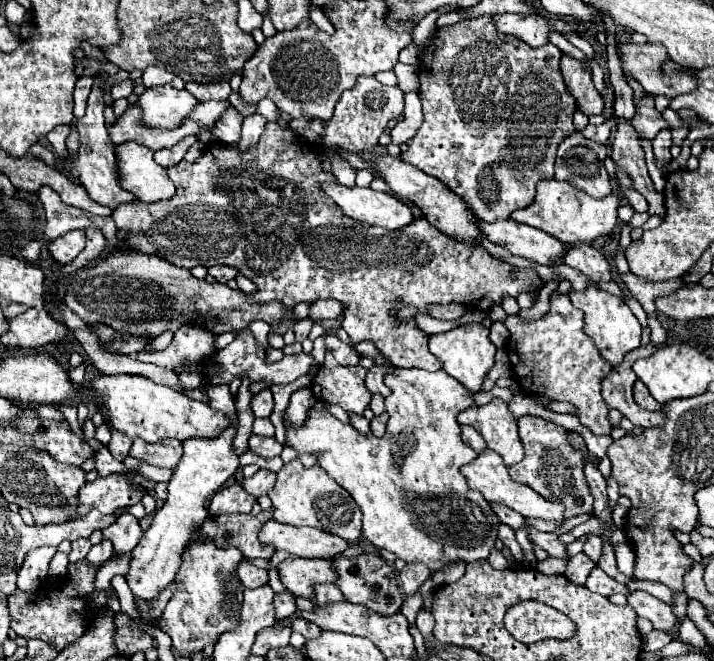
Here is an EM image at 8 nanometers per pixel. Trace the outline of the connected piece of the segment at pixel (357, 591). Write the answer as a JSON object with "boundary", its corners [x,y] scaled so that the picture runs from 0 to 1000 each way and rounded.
{"boundary":[[[507,838],[501,844],[476,841],[465,847],[465,856],[468,856],[468,865],[473,868],[471,887],[479,893],[482,908],[493,914],[510,914],[535,932],[549,932],[560,923],[566,905],[557,890],[557,874],[555,874],[557,862],[549,853],[543,853],[535,841],[527,841],[527,838]]]}

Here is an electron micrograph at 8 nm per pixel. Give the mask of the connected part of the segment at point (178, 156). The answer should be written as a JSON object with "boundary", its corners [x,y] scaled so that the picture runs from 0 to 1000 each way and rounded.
{"boundary":[[[261,206],[261,209],[255,209],[246,221],[241,221],[241,224],[230,224],[230,227],[216,230],[216,242],[218,242],[224,251],[238,254],[238,251],[249,248],[249,245],[258,239],[261,227],[263,227],[272,215],[275,215],[275,206]]]}

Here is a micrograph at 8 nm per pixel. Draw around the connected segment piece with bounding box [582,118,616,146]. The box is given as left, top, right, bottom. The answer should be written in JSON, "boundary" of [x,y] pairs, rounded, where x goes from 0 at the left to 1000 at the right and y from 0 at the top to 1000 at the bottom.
{"boundary":[[[857,179],[857,182],[852,182],[852,185],[846,185],[846,188],[840,188],[840,191],[821,191],[818,197],[815,197],[815,203],[821,206],[821,209],[826,209],[826,212],[835,212],[835,215],[840,215],[840,218],[852,218],[852,209],[854,209],[854,200],[857,200],[857,194],[863,191],[863,182]]]}

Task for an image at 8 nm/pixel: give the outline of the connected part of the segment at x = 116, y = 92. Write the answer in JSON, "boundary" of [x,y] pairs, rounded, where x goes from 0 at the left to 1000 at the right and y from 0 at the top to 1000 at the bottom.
{"boundary":[[[174,121],[174,124],[162,124],[155,132],[155,144],[160,151],[178,148],[188,133],[188,124],[185,121]]]}

